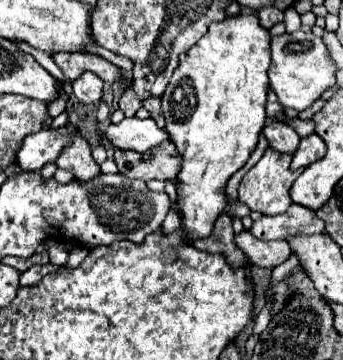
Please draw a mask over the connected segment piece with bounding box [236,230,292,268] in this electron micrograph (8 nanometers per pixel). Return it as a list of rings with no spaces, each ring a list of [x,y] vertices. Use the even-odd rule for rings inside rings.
[[[248,230],[236,236],[238,248],[246,254],[246,258],[262,268],[276,268],[284,260],[290,258],[290,246],[286,240],[274,240],[274,242],[262,242],[258,238],[252,238]]]

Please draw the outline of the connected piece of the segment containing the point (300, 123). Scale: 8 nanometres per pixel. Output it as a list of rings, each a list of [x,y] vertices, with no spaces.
[[[290,118],[288,124],[290,124],[302,138],[314,134],[314,122],[312,122],[312,120],[296,120],[296,118]]]

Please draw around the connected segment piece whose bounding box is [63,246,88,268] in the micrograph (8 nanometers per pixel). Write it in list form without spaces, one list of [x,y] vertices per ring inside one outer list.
[[[83,246],[73,249],[72,251],[69,252],[68,261],[63,266],[69,268],[76,268],[80,266],[86,254],[88,254],[88,248],[84,248]]]

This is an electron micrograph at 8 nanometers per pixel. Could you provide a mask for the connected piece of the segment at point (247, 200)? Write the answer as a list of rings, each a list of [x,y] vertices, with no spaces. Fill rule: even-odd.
[[[268,148],[264,152],[264,156],[256,162],[256,166],[250,168],[246,172],[246,176],[242,178],[242,182],[238,186],[238,198],[240,198],[240,202],[244,202],[250,210],[258,210],[260,214],[268,214],[268,216],[286,212],[286,208],[292,204],[292,200],[290,200],[290,188],[292,188],[294,180],[302,172],[302,170],[296,170],[296,172],[290,170],[290,162],[292,162],[290,154],[280,154],[280,152],[272,150],[272,148]]]

